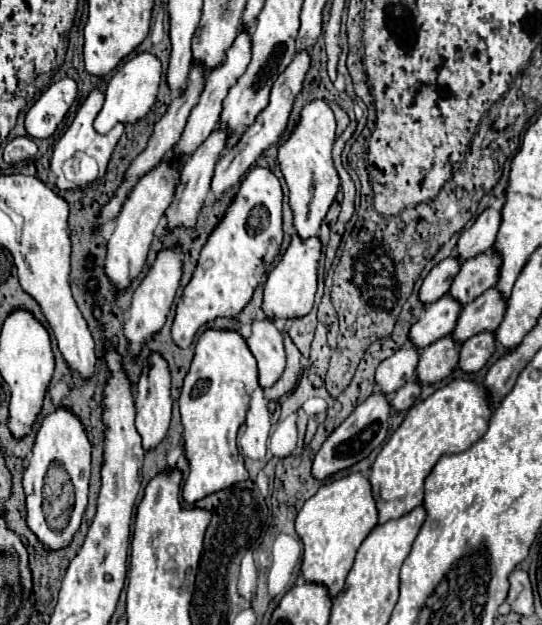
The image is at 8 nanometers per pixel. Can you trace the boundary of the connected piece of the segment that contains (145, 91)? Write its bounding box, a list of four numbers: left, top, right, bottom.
[93,54,161,134]

